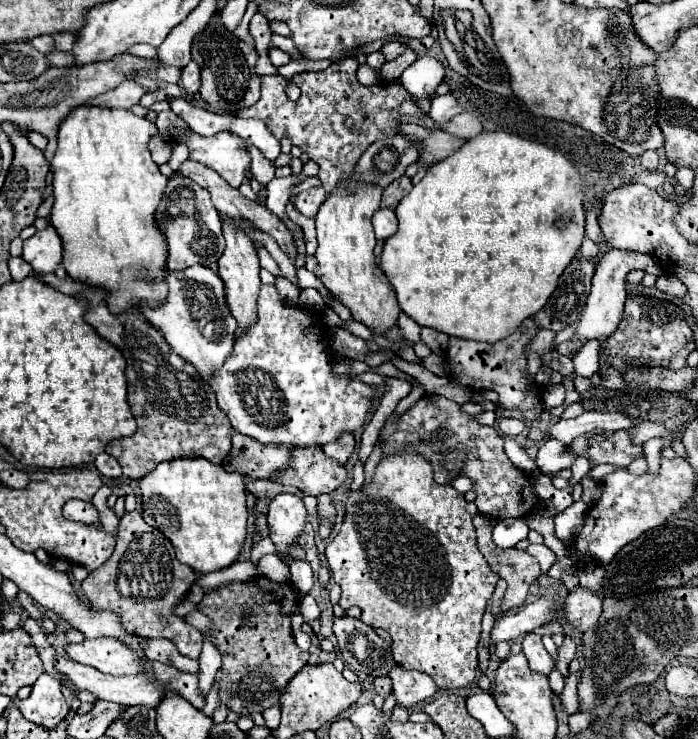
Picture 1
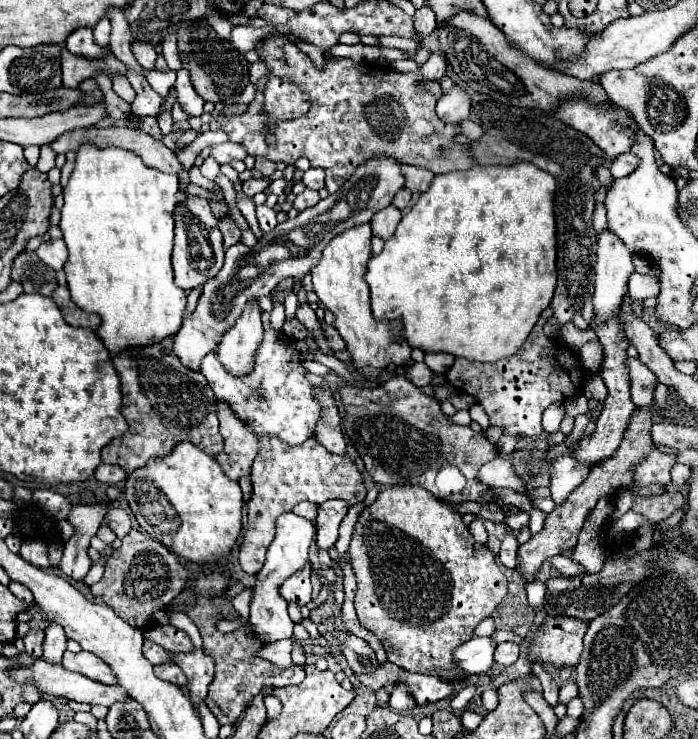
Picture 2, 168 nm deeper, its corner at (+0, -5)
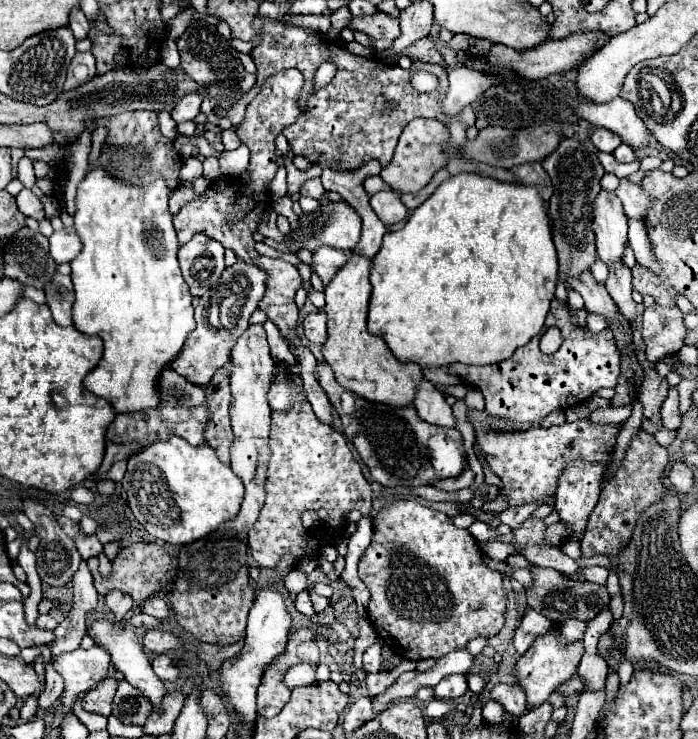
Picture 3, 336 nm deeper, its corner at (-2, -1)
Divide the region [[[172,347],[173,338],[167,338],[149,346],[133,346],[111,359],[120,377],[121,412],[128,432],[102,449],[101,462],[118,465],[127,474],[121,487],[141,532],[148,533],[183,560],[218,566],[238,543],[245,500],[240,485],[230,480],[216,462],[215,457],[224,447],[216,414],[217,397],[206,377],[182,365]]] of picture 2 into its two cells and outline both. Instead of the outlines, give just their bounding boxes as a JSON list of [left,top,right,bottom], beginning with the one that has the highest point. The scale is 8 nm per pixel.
[[101,338,224,474],[121,441,245,566]]

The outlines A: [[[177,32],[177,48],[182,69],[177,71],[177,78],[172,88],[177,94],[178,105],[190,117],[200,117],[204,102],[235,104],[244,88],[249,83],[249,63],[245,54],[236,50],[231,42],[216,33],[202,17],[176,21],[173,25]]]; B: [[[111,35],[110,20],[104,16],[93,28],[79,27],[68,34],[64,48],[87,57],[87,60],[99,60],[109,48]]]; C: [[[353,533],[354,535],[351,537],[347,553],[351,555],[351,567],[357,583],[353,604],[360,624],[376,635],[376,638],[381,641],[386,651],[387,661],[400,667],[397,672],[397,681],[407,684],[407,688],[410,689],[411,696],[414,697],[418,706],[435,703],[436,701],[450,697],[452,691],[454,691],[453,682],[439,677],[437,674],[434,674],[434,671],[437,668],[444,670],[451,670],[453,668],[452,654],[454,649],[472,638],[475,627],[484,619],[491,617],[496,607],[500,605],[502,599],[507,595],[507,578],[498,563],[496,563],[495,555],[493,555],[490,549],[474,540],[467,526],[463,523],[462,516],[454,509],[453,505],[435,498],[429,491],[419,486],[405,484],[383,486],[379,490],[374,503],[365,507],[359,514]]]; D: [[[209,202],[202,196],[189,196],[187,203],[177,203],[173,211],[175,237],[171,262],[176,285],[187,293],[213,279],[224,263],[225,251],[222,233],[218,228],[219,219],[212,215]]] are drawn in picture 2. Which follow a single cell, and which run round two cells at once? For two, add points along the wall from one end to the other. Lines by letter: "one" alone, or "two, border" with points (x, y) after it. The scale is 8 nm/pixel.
A: two, border (182, 69), (187, 72), (195, 92), (204, 101)
B: two, border (93, 28), (93, 40), (105, 49)
C: two, border (400, 668), (410, 672), (433, 673)
D: one

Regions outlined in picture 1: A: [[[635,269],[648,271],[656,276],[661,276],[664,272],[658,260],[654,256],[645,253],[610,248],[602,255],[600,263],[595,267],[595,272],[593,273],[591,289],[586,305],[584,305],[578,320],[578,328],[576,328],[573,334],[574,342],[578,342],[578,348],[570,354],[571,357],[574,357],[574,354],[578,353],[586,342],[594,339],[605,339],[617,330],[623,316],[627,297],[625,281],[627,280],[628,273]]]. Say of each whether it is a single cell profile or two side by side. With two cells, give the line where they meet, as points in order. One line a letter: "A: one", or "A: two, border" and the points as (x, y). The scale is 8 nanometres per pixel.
A: one

